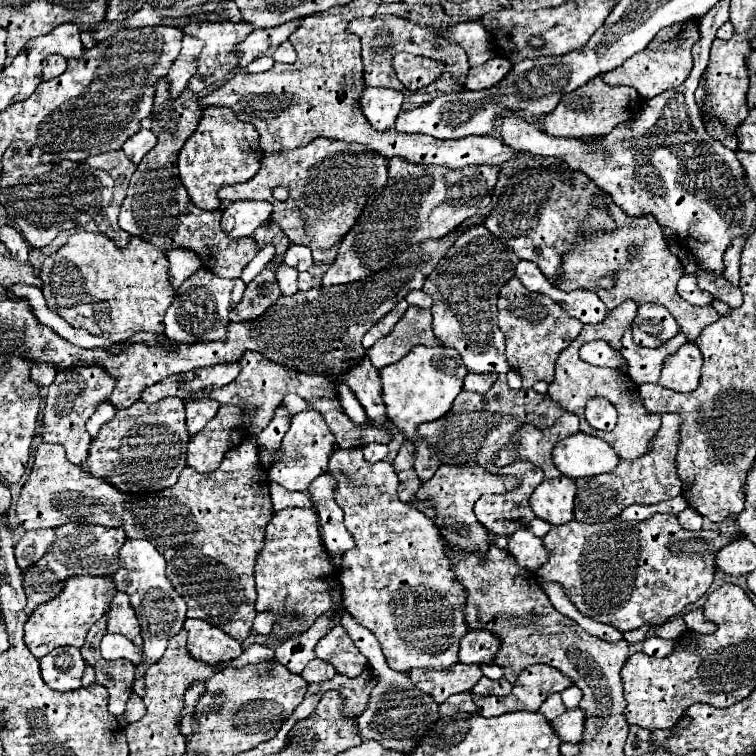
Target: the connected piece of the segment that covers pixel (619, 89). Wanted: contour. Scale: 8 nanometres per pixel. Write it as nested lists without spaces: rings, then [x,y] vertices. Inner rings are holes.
[[[601,76],[569,92],[557,104],[553,112],[549,112],[543,120],[545,132],[549,136],[565,136],[565,138],[589,138],[589,136],[607,136],[617,124],[631,120],[635,112],[641,108],[641,96],[631,86],[609,86],[603,82]]]

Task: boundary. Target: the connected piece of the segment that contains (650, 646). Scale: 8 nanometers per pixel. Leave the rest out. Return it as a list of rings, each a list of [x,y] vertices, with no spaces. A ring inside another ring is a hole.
[[[647,636],[647,640],[643,640],[643,652],[649,656],[669,656],[673,652],[673,648],[677,648],[677,640],[663,640],[657,636]]]

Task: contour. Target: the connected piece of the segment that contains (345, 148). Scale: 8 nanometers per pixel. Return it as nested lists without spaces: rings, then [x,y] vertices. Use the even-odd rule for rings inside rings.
[[[315,138],[305,148],[265,154],[261,170],[245,184],[219,190],[221,200],[267,200],[273,204],[271,220],[279,224],[293,244],[309,246],[313,264],[335,262],[343,236],[355,226],[367,198],[387,182],[387,158],[371,152],[357,142],[339,142]],[[273,186],[287,186],[289,200],[277,202],[271,196]]]

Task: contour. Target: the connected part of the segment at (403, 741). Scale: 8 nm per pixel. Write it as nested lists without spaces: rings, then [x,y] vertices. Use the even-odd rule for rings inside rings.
[[[349,612],[343,614],[341,618],[341,626],[349,632],[351,640],[355,642],[355,646],[359,648],[361,654],[365,654],[369,666],[377,672],[379,676],[379,682],[377,686],[373,688],[371,692],[371,698],[369,698],[369,704],[367,704],[367,710],[363,712],[363,716],[359,716],[357,720],[357,730],[359,730],[359,736],[365,738],[365,740],[377,740],[381,746],[385,748],[391,748],[391,750],[397,750],[397,752],[411,752],[415,748],[415,742],[419,740],[419,736],[423,734],[423,730],[427,728],[427,724],[433,724],[435,718],[437,718],[437,704],[431,696],[427,696],[425,692],[417,690],[413,686],[413,682],[407,678],[407,674],[403,672],[395,672],[389,668],[380,644],[375,640],[373,632],[369,632],[367,628],[363,628]]]

